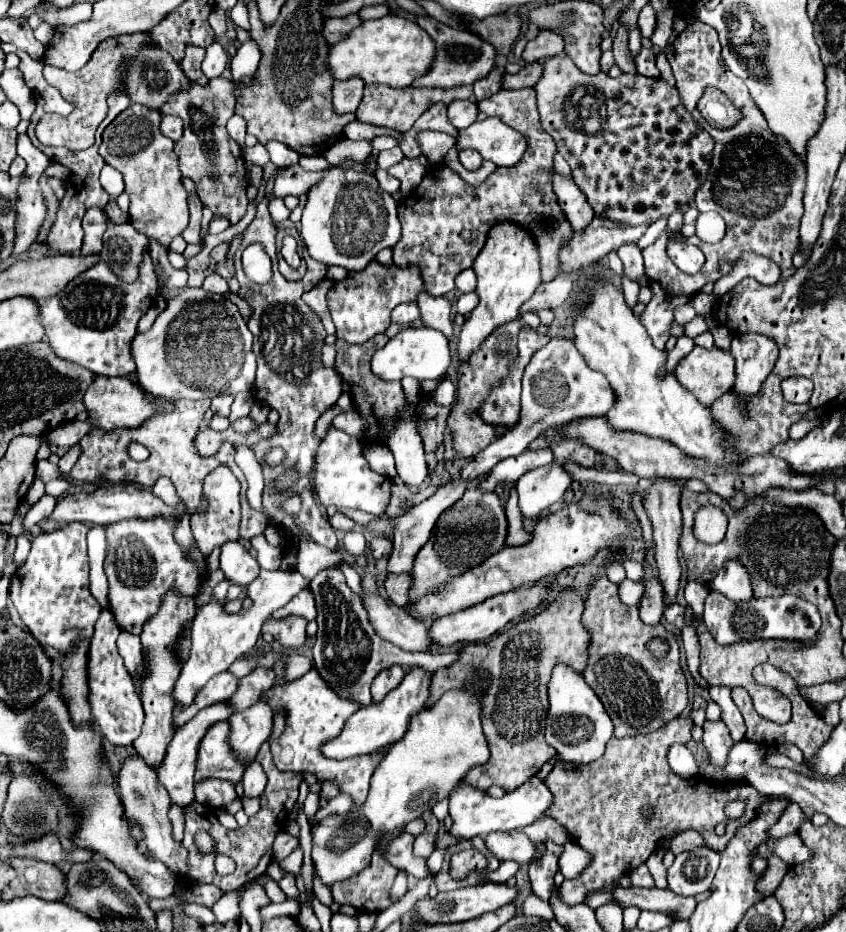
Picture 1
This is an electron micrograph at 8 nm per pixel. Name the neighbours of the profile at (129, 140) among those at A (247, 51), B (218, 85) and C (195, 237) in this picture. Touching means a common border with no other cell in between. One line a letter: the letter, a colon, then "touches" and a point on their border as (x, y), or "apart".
A: apart
B: touches (178, 160)
C: touches (188, 214)

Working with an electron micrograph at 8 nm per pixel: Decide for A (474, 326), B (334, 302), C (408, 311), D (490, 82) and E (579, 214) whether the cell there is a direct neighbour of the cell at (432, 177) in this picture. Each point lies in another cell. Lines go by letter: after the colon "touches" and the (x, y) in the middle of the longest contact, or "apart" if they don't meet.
A: touches (504, 221)
B: touches (420, 270)
C: apart
D: touches (489, 96)
E: touches (560, 204)

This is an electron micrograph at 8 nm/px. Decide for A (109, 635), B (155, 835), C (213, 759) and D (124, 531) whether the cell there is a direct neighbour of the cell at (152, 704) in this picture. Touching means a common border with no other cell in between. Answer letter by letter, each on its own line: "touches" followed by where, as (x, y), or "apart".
A: touches (143, 720)
B: touches (145, 760)
C: apart
D: touches (160, 604)

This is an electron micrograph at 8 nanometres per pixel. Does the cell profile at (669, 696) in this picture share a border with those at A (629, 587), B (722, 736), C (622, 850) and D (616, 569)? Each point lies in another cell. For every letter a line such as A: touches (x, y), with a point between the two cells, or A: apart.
A: touches (622, 601)
B: apart
C: touches (645, 733)
D: touches (611, 580)

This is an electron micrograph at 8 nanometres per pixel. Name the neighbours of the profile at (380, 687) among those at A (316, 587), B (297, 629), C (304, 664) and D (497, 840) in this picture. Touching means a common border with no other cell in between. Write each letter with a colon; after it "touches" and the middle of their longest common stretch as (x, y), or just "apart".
A: touches (378, 673)
B: apart
C: apart
D: apart

